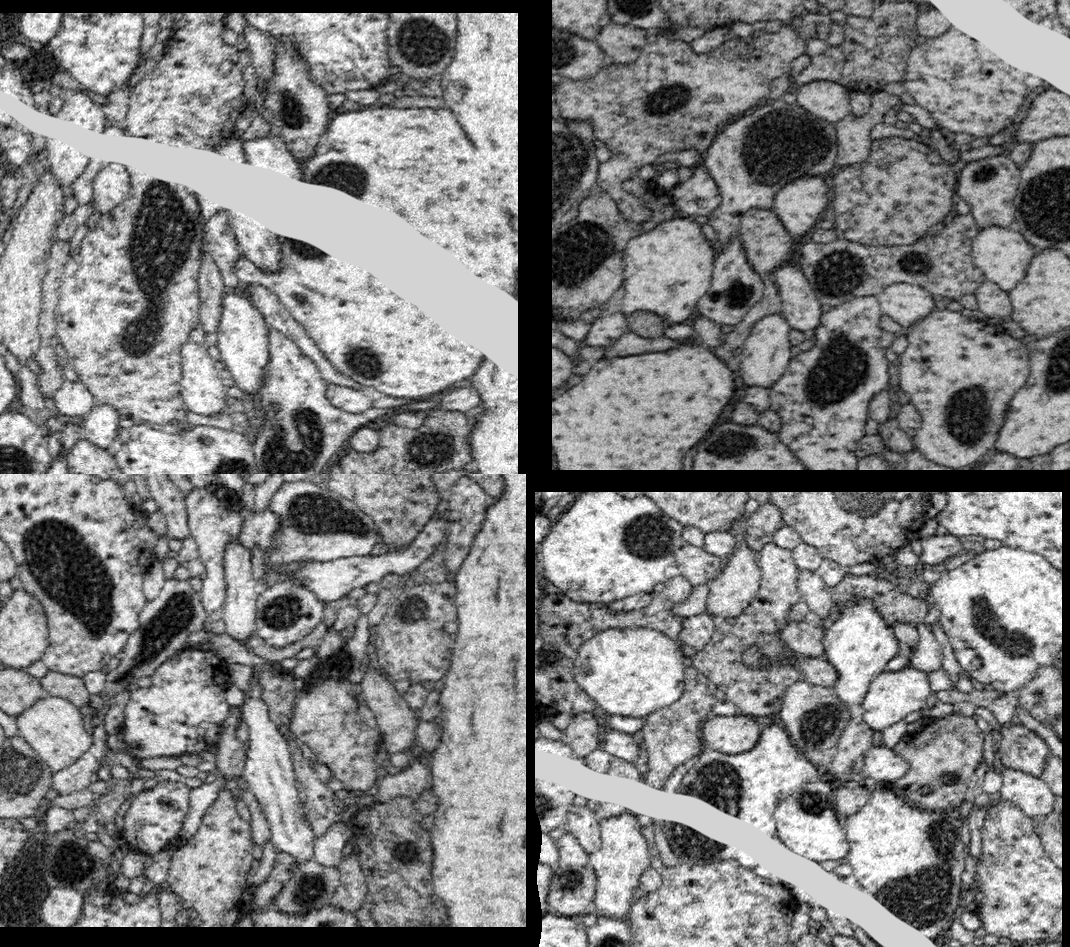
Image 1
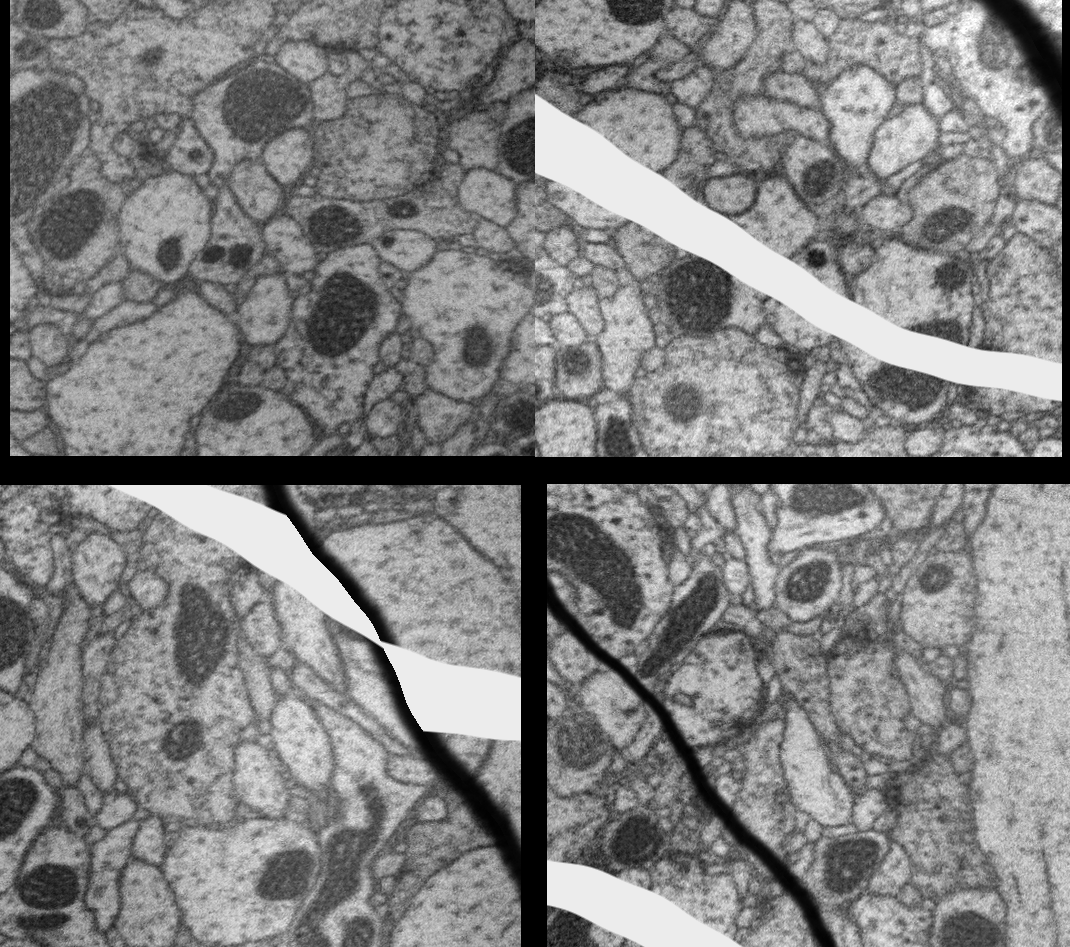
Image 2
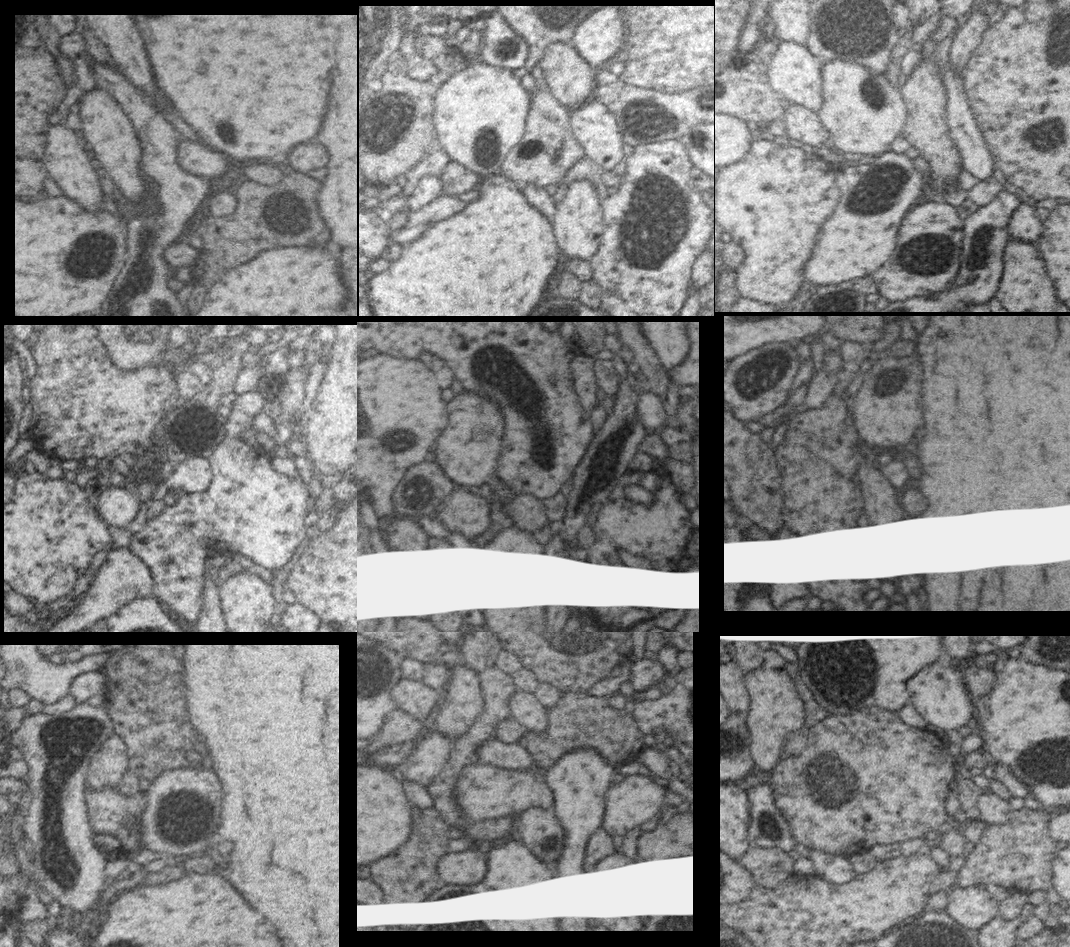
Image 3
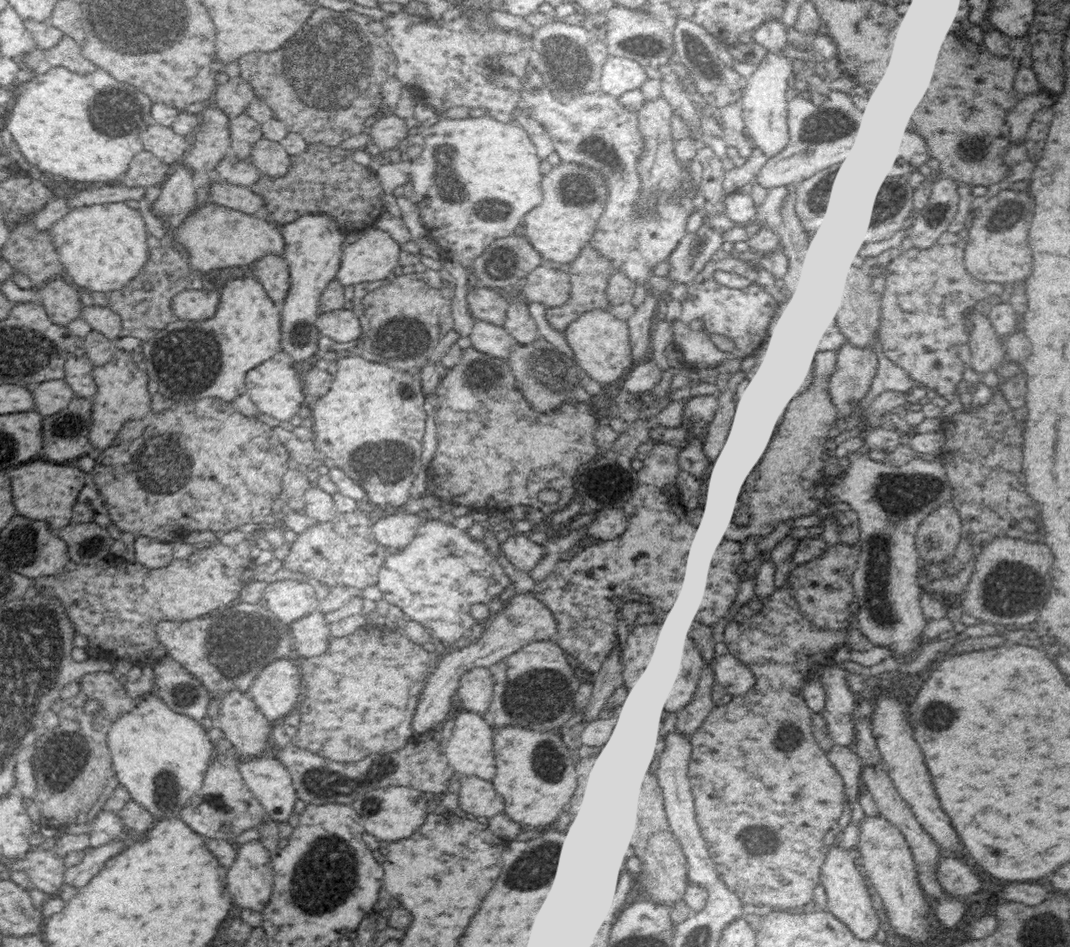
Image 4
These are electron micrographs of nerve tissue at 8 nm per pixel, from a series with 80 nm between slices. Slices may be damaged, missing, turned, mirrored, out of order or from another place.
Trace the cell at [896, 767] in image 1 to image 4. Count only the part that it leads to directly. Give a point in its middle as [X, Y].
[342, 326]

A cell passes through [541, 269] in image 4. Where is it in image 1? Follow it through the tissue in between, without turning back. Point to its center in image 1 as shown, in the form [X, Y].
[13, 690]

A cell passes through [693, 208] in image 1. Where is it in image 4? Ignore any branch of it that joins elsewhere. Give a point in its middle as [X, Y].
[184, 695]

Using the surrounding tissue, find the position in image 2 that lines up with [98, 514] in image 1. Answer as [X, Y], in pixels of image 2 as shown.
[612, 508]

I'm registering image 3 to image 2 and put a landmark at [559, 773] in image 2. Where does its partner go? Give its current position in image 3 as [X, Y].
[120, 356]

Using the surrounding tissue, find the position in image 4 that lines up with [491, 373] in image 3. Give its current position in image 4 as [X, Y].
[591, 158]

